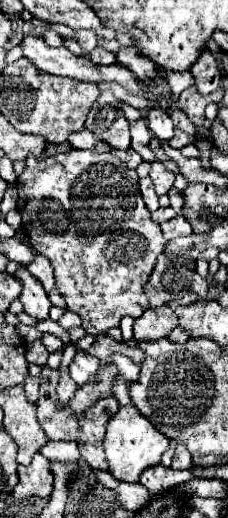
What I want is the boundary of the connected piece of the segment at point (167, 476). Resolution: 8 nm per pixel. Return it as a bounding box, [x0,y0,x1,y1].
[139,465,195,495]

